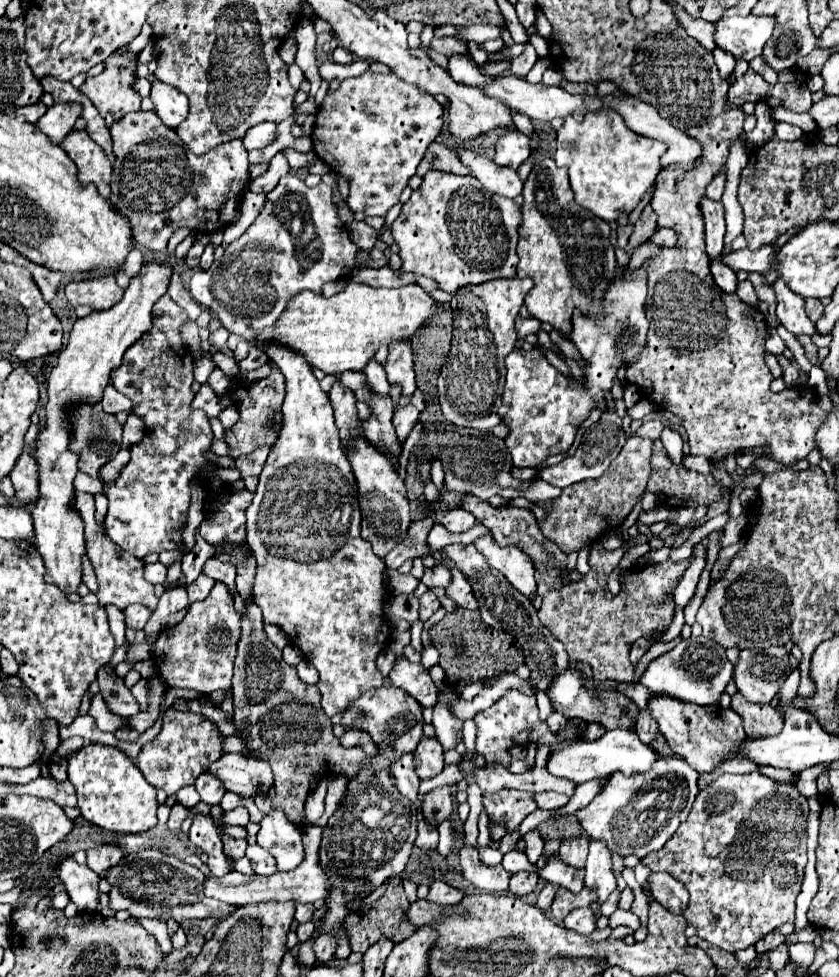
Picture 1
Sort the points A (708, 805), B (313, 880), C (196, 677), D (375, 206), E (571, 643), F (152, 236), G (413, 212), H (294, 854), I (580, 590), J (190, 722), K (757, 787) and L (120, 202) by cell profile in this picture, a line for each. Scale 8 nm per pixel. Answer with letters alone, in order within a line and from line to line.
A K
B
C
D
E I
F L
G
H
J

